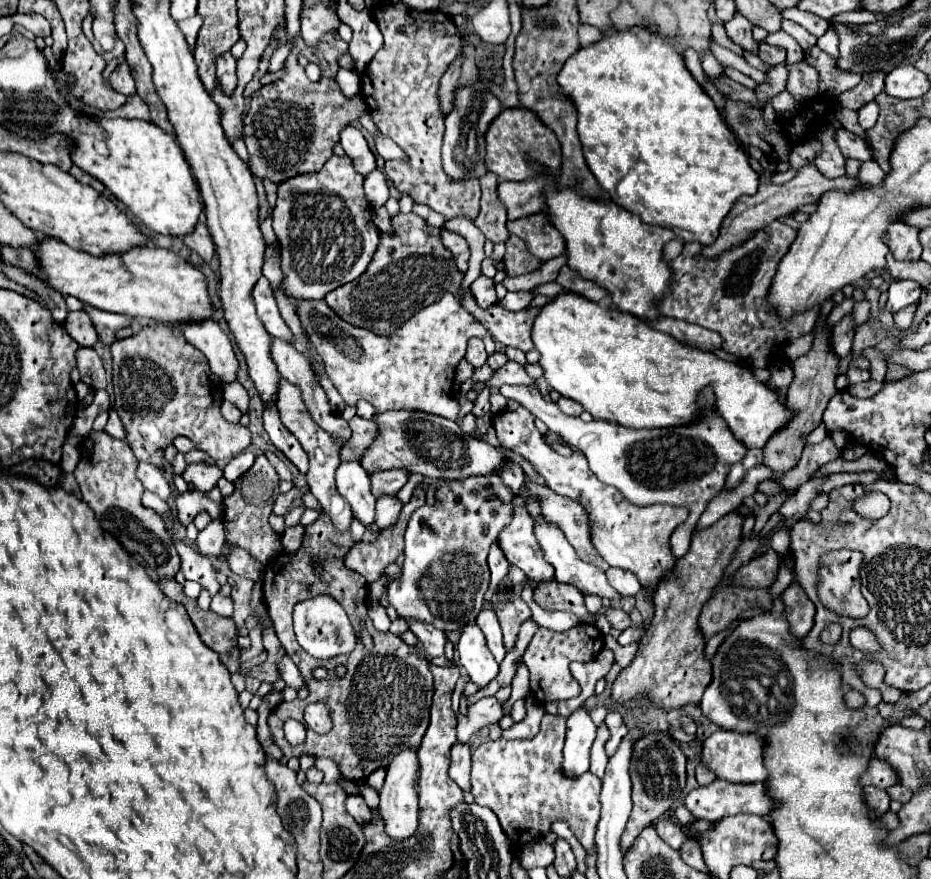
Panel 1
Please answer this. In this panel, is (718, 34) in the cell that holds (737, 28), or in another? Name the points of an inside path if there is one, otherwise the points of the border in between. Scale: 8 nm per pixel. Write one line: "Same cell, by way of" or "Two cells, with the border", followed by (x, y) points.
Two cells, with the border (723, 24), (724, 29), (726, 30), (727, 38), (729, 38), (729, 40), (732, 41), (732, 43), (736, 43), (736, 45), (742, 47), (743, 50)

